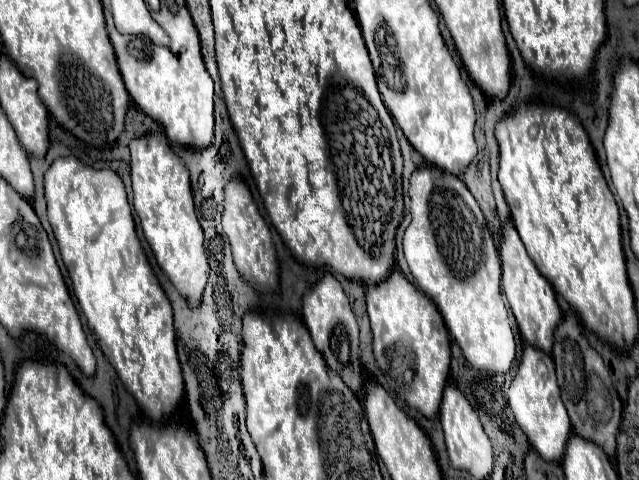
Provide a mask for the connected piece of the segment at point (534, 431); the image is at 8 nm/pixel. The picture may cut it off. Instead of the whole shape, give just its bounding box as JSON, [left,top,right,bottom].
[508,344,572,462]

